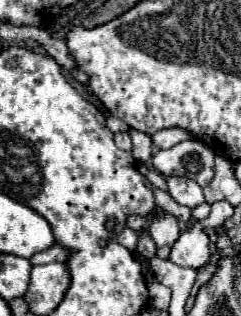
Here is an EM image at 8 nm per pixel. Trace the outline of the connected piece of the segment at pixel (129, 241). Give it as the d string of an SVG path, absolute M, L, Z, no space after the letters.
M123 229L121 233L117 233L117 235L113 237L113 241L121 243L121 245L123 245L123 247L127 247L129 251L135 251L135 245L137 245L137 235L135 235L135 231L131 231L131 229Z

